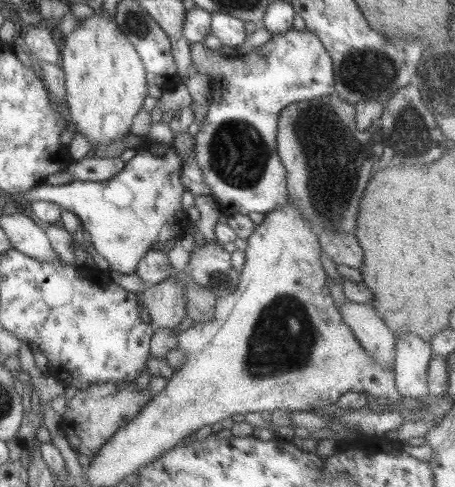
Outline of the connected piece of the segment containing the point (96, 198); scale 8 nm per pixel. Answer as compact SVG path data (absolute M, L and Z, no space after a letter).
M154 143L149 149L135 152L135 157L125 162L124 168L108 180L94 182L72 180L53 186L41 183L21 195L23 201L30 203L47 201L74 213L79 218L81 227L89 233L93 249L107 261L109 269L117 273L135 274L138 261L150 249L151 243L174 241L187 231L189 221L181 207L181 194L184 191L180 180L181 170L182 162L175 147L170 144Z

